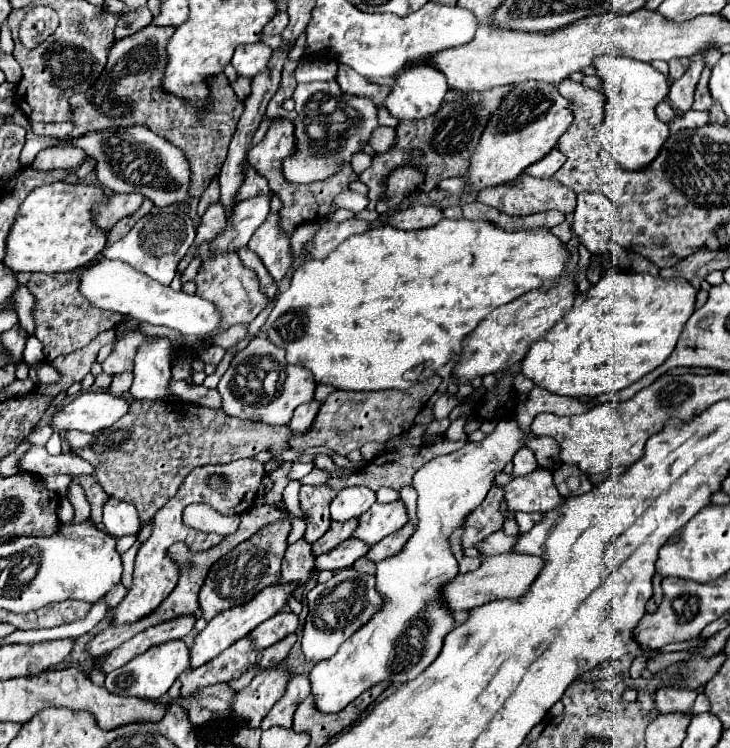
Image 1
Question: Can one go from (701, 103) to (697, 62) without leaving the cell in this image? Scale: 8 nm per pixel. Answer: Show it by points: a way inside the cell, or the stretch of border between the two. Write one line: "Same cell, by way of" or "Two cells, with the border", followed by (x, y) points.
Two cells, with the border (692, 110), (695, 89), (697, 88), (699, 77), (707, 67)

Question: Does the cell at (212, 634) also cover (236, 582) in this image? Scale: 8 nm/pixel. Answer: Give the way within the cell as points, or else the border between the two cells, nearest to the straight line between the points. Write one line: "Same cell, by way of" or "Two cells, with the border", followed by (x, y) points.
Two cells, with the border (208, 622), (219, 613), (227, 611), (227, 609), (246, 605), (255, 597), (258, 597), (259, 593), (263, 592), (263, 589), (277, 583)

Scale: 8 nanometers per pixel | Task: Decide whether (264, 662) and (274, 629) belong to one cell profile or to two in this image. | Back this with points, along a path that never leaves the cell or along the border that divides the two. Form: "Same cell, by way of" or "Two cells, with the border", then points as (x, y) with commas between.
Two cells, with the border (259, 653), (262, 653), (265, 649), (271, 648), (271, 645), (278, 644), (278, 642), (285, 639), (285, 637), (291, 636), (293, 633), (296, 633)

